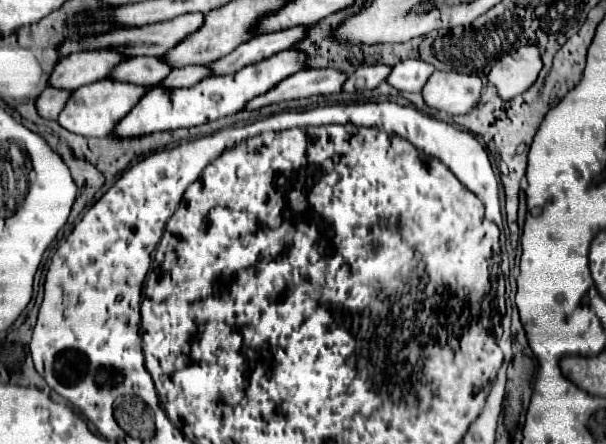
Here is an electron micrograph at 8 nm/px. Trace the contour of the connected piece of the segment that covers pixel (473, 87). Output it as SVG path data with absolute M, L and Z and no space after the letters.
M436 71L426 81L422 95L424 101L452 115L464 115L478 101L482 81L476 75L462 75L456 71Z

